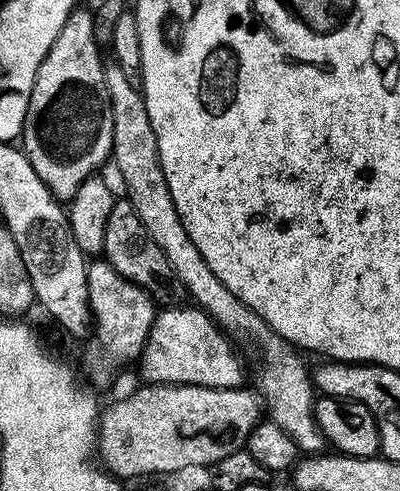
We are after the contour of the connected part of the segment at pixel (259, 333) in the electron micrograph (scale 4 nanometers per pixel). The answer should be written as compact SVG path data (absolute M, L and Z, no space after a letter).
M115 62L105 64L105 81L113 115L111 160L112 163L117 163L117 172L125 183L124 195L135 206L143 226L147 226L147 234L151 234L151 238L159 242L163 254L167 254L167 262L171 262L177 275L177 284L189 291L189 296L193 299L190 301L196 307L204 309L230 337L242 336L245 340L254 340L261 347L265 357L261 360L262 372L257 376L255 388L267 409L268 419L273 420L275 426L287 430L291 442L295 442L302 453L324 453L327 441L313 416L315 389L310 365L305 365L306 357L282 333L270 328L269 323L259 313L251 310L235 294L231 294L231 290L227 290L227 286L219 282L219 278L215 278L199 246L191 242L179 210L175 210L175 202L171 198L163 166L159 162L155 130L151 130L151 118L147 118L147 106L140 88L127 82L127 74L123 74L123 70Z

